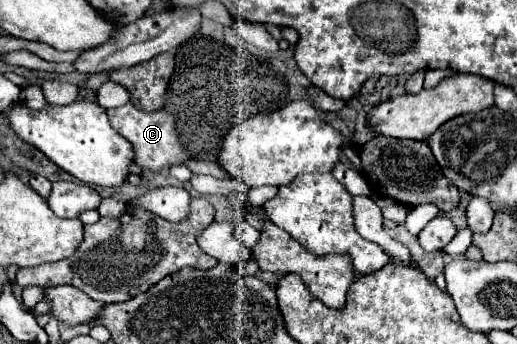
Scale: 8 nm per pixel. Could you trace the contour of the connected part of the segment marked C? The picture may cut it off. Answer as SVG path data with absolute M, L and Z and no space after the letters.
M126 102L124 106L112 108L108 110L108 118L114 130L118 130L120 134L124 134L126 140L132 142L134 146L134 162L142 172L160 172L162 168L170 168L176 164L184 164L186 160L190 160L190 154L184 150L184 146L178 140L178 132L176 132L176 118L166 110L154 110L154 112L146 112L136 108L132 102Z

